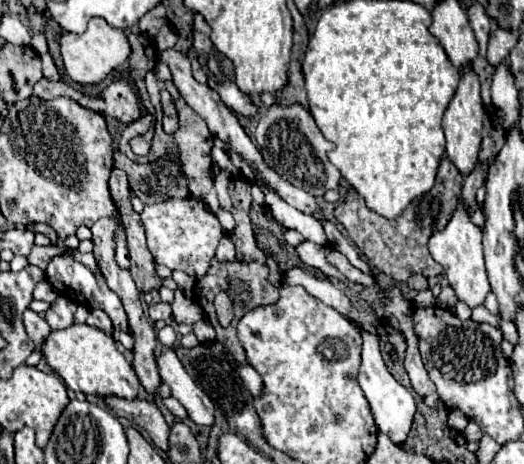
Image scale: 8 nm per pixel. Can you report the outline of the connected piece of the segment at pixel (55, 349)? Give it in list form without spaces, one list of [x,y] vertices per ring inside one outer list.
[[[72,324],[70,328],[64,328],[64,330],[52,330],[50,336],[42,342],[40,346],[42,350],[42,356],[46,360],[46,364],[64,378],[64,382],[74,390],[78,392],[78,388],[84,392],[84,394],[96,394],[96,396],[120,396],[120,398],[128,398],[132,400],[140,388],[140,380],[132,368],[132,364],[116,350],[116,344],[110,336],[106,336],[100,328],[96,326],[88,326],[88,324]]]

